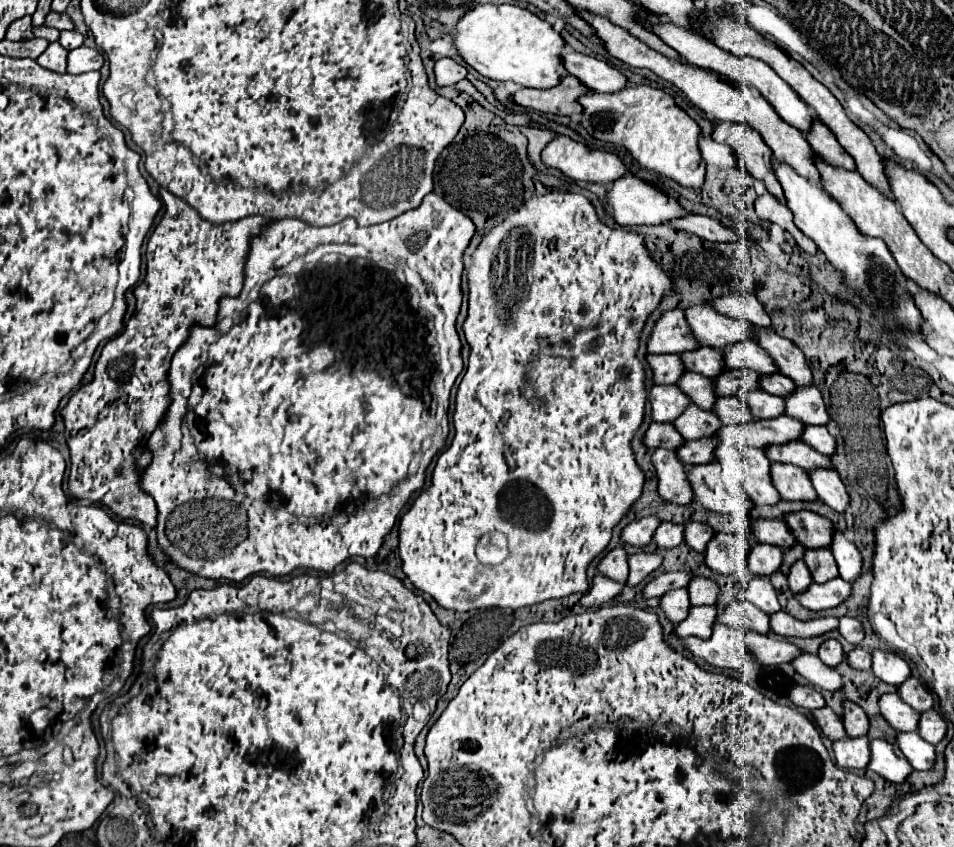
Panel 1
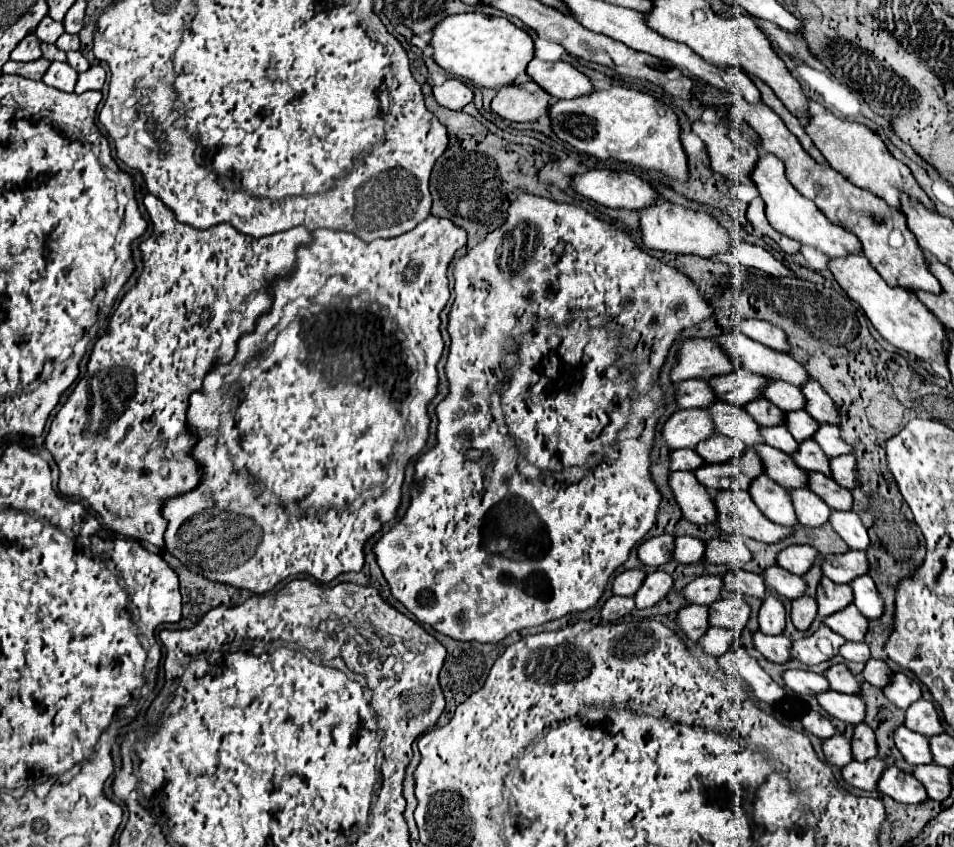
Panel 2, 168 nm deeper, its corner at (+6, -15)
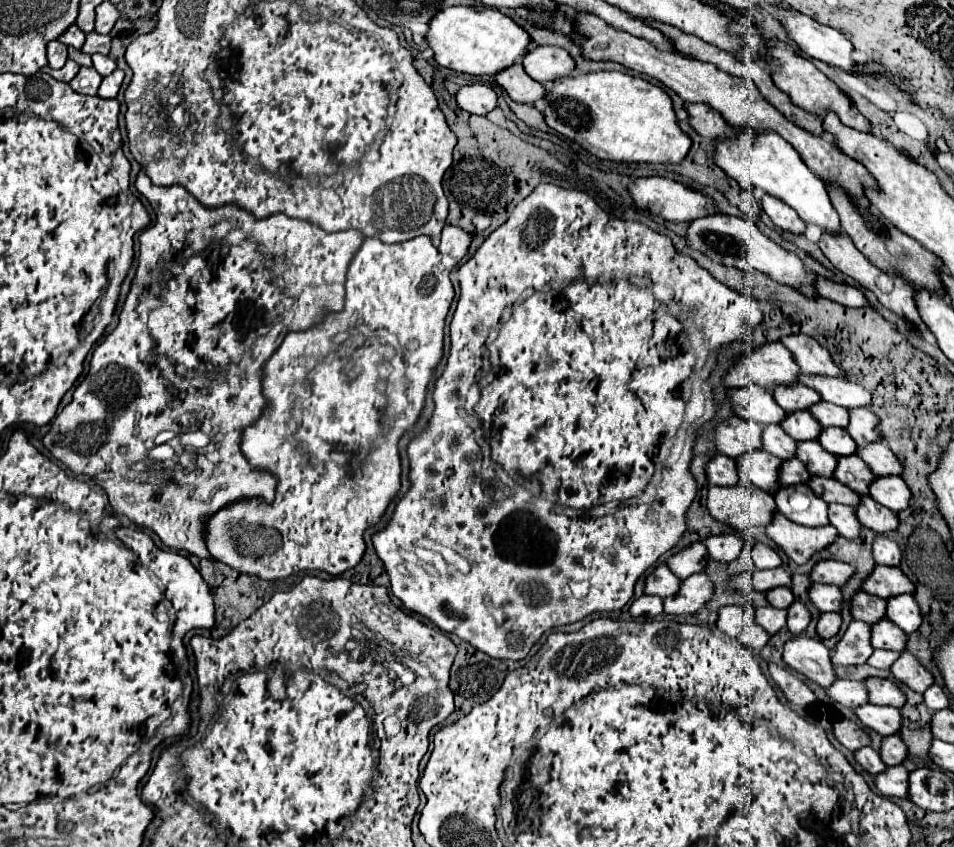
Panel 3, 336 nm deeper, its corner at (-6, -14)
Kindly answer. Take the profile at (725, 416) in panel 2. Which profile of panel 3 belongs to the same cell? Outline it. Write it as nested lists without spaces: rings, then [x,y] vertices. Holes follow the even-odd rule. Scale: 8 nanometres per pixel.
[[[764,426],[762,428],[762,442],[764,450],[778,456],[778,458],[794,458],[796,442],[790,438],[780,426]]]

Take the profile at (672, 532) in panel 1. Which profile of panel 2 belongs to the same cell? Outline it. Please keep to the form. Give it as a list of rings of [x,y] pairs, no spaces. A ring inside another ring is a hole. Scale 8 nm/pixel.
[[[676,537],[672,559],[678,563],[694,563],[704,557],[704,543],[694,537]]]

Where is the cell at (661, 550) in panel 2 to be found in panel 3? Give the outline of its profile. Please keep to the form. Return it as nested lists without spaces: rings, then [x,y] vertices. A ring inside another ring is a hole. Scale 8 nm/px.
[[[696,542],[692,546],[688,546],[686,550],[678,552],[676,556],[672,556],[668,560],[668,568],[680,576],[682,580],[688,578],[690,574],[696,574],[696,572],[704,572],[706,566],[710,562],[710,556],[708,556],[708,550],[702,542]]]

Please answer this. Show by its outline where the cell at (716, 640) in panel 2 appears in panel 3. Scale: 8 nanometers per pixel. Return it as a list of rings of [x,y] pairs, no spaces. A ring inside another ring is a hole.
[[[750,626],[746,630],[742,630],[740,634],[740,642],[752,650],[754,656],[758,656],[758,652],[768,644],[770,634],[766,634],[766,630],[762,630],[762,626]]]

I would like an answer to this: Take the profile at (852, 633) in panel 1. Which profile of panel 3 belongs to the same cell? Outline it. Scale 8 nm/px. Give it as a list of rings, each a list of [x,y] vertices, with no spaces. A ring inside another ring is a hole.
[[[874,650],[874,654],[868,658],[868,664],[880,670],[888,670],[894,660],[898,660],[900,654],[898,652],[890,652],[890,650]]]

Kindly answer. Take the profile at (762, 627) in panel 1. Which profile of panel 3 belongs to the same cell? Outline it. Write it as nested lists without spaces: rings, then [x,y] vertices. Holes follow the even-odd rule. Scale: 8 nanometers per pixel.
[[[798,636],[786,642],[784,662],[792,670],[818,682],[822,688],[828,688],[838,678],[834,664],[830,662],[830,650],[824,646],[820,638]]]

